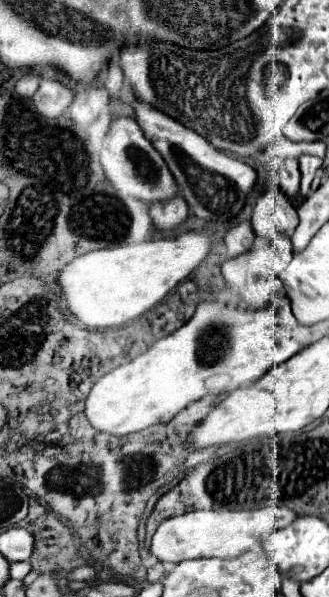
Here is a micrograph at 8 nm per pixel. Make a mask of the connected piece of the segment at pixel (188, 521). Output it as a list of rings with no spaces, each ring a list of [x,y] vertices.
[[[262,507],[252,511],[190,511],[178,517],[172,517],[164,521],[154,537],[150,553],[168,563],[180,563],[184,559],[198,559],[198,557],[220,557],[220,559],[232,559],[240,553],[246,553],[254,549],[260,541],[260,537],[270,535],[276,529],[288,527],[296,519],[296,513],[288,507]]]

